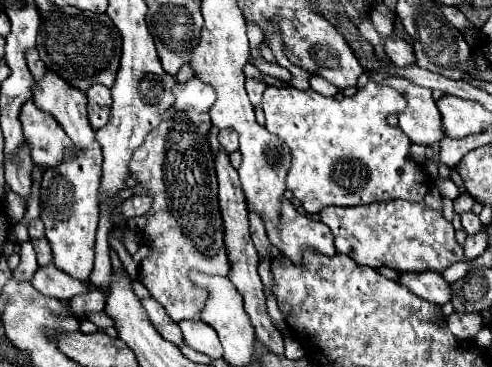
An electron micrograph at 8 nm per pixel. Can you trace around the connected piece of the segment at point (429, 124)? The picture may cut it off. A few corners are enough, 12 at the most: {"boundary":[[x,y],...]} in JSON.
{"boundary":[[405,79],[391,85],[409,101],[397,125],[417,145],[441,143],[447,135],[431,89]]}

